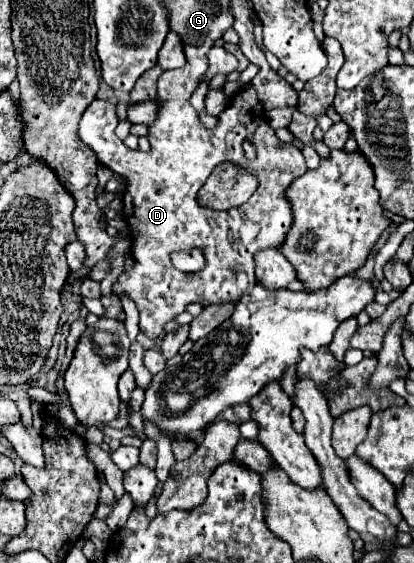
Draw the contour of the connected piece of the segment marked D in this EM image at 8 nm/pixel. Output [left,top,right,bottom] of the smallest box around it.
[79,85,307,339]

